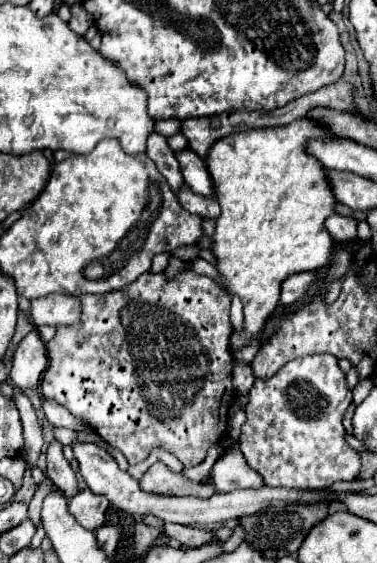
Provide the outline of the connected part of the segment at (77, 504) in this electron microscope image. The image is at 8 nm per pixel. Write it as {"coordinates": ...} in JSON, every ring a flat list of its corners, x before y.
{"coordinates":[[80,490,70,502,68,502,70,512,74,514,74,518,88,530,98,530,100,526,104,526,106,520,106,508,108,508,108,500,104,496,94,494,92,490]]}

